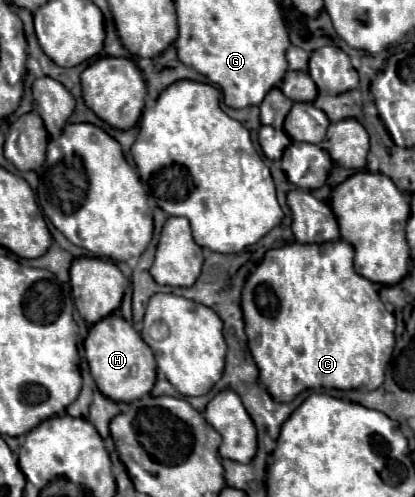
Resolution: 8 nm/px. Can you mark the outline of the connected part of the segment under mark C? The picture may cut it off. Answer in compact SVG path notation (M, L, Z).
M338 239L338 241L328 241L328 243L320 243L320 245L304 245L304 243L288 243L284 247L278 249L270 249L266 251L262 263L256 265L256 269L248 275L244 289L242 289L242 299L240 299L240 307L244 313L244 325L246 325L246 337L248 337L248 347L250 353L254 357L254 363L260 371L260 381L264 383L264 387L268 389L268 393L272 395L274 401L286 403L292 401L296 395L300 395L306 389L316 389L316 387L328 387L328 389L378 389L384 383L384 371L388 365L388 359L392 355L392 347L394 347L394 327L396 327L394 315L386 311L386 307L382 305L372 281L364 279L362 275L358 275L352 267L352 245Z

